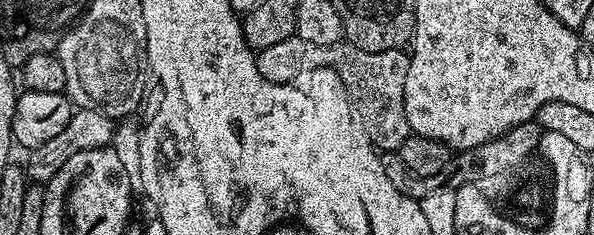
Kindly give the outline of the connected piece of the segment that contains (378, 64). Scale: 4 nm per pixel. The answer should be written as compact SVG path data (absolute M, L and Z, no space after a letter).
M297 34L276 46L261 49L256 56L260 74L273 84L294 84L297 76L315 70L333 70L344 82L359 124L375 148L386 154L397 153L398 147L412 134L404 114L404 82L408 78L410 57L405 51L393 48L383 52L365 52L349 42L316 46L304 42Z

